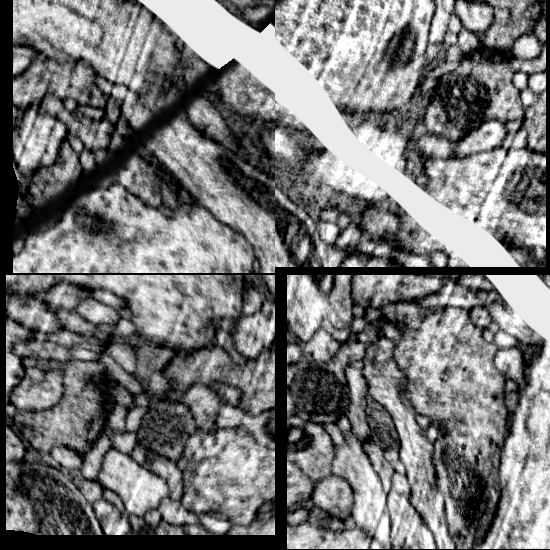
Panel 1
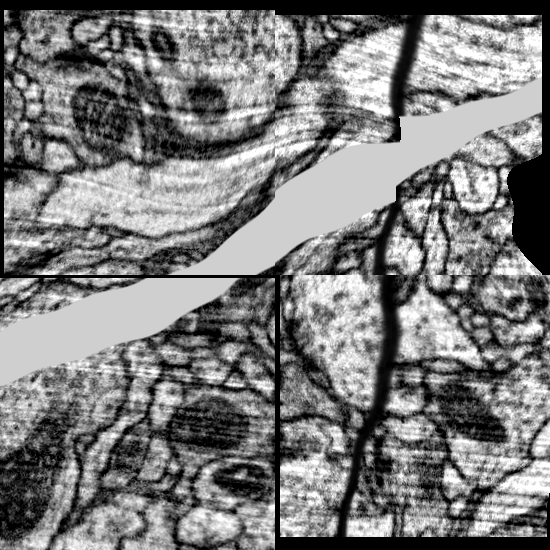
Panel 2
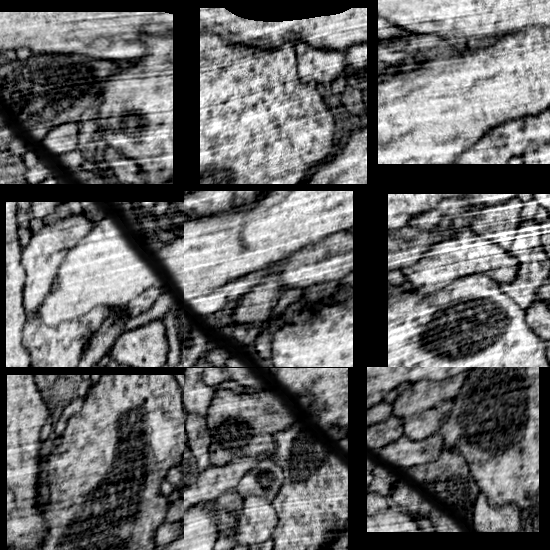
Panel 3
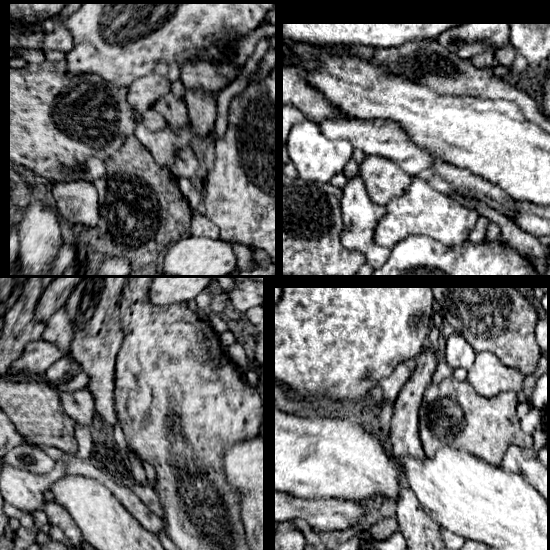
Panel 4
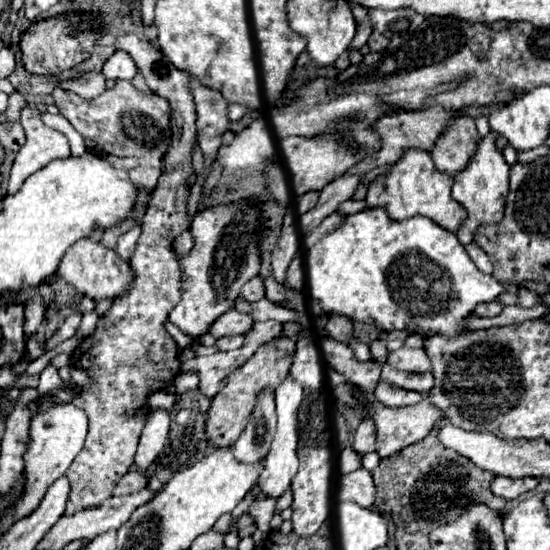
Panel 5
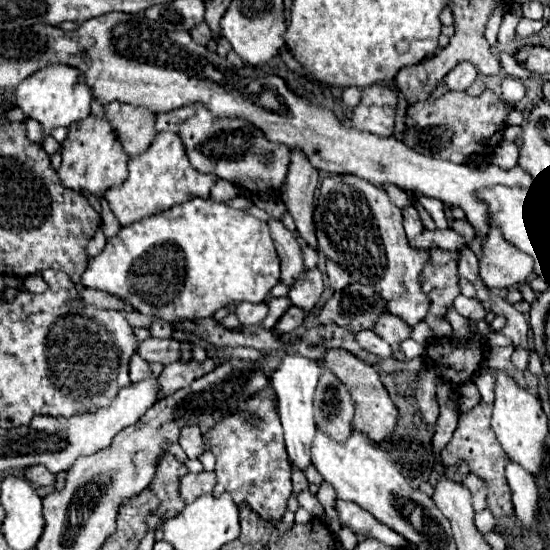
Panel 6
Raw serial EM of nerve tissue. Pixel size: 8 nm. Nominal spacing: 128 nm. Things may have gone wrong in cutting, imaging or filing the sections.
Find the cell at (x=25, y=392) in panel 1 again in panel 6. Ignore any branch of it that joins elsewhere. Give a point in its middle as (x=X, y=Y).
(x=38, y=476)

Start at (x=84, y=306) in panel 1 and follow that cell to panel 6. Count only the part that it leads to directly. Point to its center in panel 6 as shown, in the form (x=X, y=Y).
(x=154, y=351)

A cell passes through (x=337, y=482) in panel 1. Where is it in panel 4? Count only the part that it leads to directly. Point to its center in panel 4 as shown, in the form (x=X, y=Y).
(x=21, y=488)

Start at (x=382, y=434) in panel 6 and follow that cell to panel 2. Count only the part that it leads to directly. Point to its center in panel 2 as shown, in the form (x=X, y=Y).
(x=219, y=422)

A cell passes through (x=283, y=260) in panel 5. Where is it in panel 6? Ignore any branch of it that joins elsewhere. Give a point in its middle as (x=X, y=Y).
(x=297, y=193)

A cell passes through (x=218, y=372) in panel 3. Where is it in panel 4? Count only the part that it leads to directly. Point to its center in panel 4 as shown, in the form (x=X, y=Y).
(x=57, y=372)

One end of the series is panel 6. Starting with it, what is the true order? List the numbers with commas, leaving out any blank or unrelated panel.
6, 5, 4, 3, 2, 1

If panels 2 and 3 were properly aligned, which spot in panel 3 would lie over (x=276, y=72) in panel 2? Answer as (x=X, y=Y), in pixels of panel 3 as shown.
(x=317, y=148)

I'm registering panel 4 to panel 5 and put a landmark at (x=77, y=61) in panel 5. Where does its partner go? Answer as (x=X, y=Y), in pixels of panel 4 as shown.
(x=493, y=353)

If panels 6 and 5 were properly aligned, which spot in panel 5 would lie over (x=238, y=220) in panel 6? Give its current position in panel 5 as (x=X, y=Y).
(x=332, y=220)

